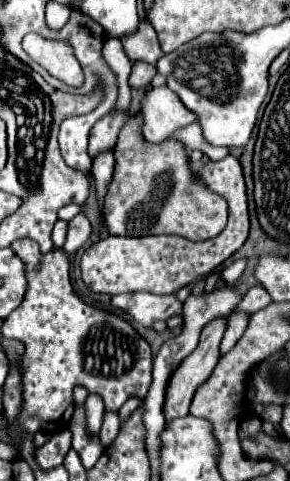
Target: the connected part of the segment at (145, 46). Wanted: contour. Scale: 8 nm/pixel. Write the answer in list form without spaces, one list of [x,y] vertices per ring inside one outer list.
[[[140,19],[138,29],[128,37],[126,35],[120,37],[120,41],[122,41],[122,45],[126,49],[126,55],[132,63],[144,61],[144,63],[156,65],[156,61],[164,55],[164,51],[158,45],[156,31],[146,19]]]

